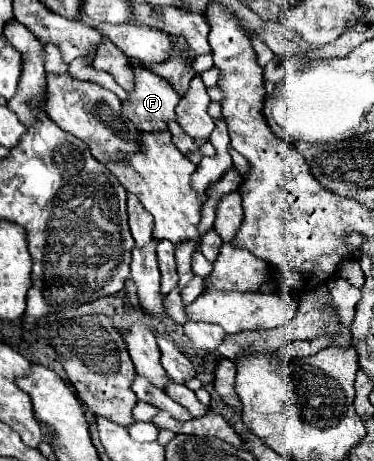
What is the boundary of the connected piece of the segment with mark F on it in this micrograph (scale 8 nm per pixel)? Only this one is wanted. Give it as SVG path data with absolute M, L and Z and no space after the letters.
M134 66L136 86L122 104L124 114L142 132L162 132L168 122L176 122L176 106L180 102L172 84L140 66Z

